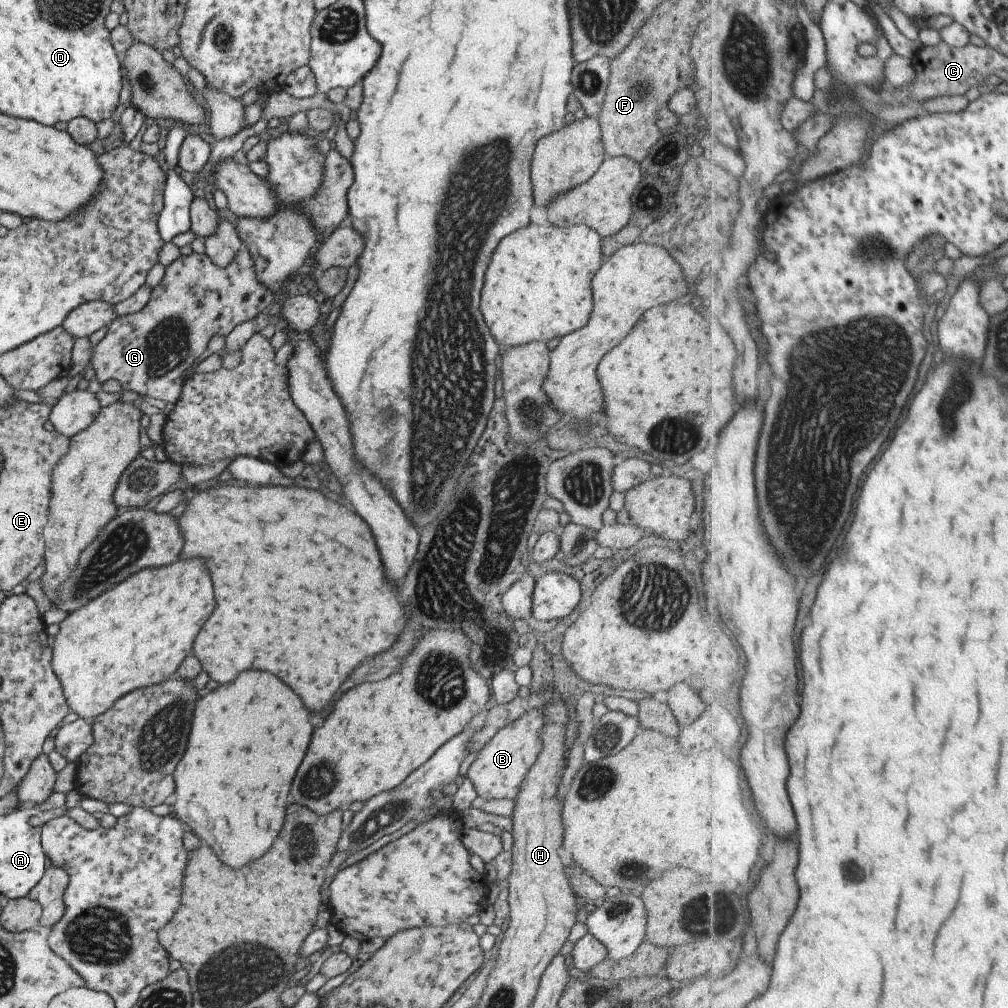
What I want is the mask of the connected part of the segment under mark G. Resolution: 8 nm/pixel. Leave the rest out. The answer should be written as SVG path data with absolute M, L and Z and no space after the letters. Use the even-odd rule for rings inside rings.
M241 248L238 250L238 253L235 254L234 259L229 262L228 266L225 268L216 267L215 264L211 262L211 259L205 253L191 253L189 255L181 255L176 260L171 262L168 266L164 268L163 279L150 290L150 297L148 302L141 308L139 311L126 314L126 315L117 315L108 326L105 335L93 350L91 350L91 361L90 365L94 370L94 375L97 380L102 384L109 379L116 380L120 384L120 388L125 390L133 390L139 393L140 396L150 396L151 398L157 398L157 400L163 400L163 402L174 402L179 398L180 388L182 387L182 378L185 374L191 371L191 365L201 354L203 350L207 348L207 342L211 340L212 336L215 334L219 336L226 336L241 322L247 322L251 318L259 318L265 309L273 310L272 306L272 292L268 291L259 284L259 281L255 278L254 275L254 264L251 260L248 250Z

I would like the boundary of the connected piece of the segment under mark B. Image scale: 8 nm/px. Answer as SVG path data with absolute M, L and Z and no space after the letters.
M532 703L518 719L500 728L472 757L468 763L466 777L469 778L477 798L513 799L519 790L529 767L540 751L538 730L543 724L544 704L532 707Z

